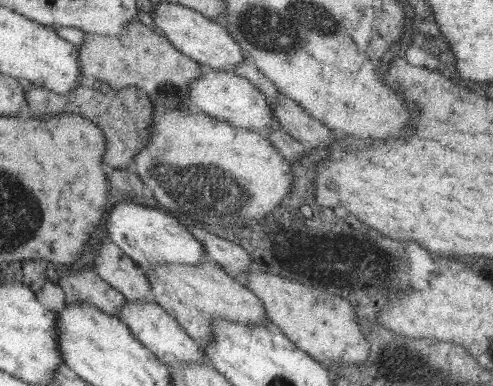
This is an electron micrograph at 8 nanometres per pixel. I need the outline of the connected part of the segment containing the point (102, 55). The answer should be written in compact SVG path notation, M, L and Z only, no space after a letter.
M138 20L125 24L124 34L117 37L83 33L81 45L75 46L75 50L78 54L80 74L85 81L106 84L108 90L113 91L135 87L154 108L195 109L185 102L187 85L202 76L203 67L178 52L161 33L143 26Z

